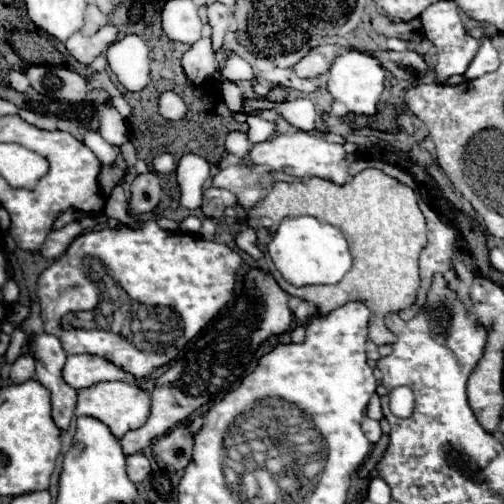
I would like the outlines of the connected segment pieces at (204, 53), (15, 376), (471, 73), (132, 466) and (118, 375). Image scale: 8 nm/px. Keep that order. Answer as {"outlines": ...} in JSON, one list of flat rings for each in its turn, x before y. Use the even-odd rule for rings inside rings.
{"outlines":[[[201,38,199,42,195,42,185,52,181,64,183,64,185,76,187,76,187,80,191,80,191,84,207,82,217,68,217,60,211,50,211,38]],[[21,354,11,366,11,374,9,374,11,382,21,384,21,382,31,380,33,376,35,376,35,360,33,360,33,356,31,354]],[[483,38,483,44,481,44,479,52,475,54,475,58,473,58,469,70,465,72,465,78,475,80,475,78,479,78,479,76,483,76,483,74,487,74,487,72,497,70,499,64,501,64,501,60,499,60,497,50,493,48,493,44,491,44,487,38]],[[131,454,127,456,127,476,131,482,143,482,149,474,151,466,145,454]],[[91,354,67,356,67,362,63,366,63,378,75,390,89,388,103,380,125,380,125,382,135,380,131,374,113,366,109,360,103,360,101,356,91,356]]]}

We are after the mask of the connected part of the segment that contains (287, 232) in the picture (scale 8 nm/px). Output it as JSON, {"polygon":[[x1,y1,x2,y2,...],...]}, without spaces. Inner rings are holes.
{"polygon":[[313,216,285,218,267,250,279,272,309,272,309,278,317,278,317,284,339,282,353,262,341,230,327,222,319,222]]}

